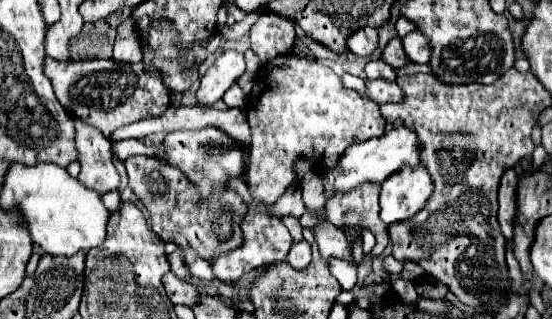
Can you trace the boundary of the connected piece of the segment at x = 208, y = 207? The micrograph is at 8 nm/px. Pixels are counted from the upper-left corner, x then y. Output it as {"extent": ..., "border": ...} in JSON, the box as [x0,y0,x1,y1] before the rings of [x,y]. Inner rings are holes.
{"extent":[124,156,248,262],"border":[[[132,156],[128,160],[124,160],[124,166],[128,170],[128,186],[132,188],[132,192],[140,198],[140,202],[146,206],[146,210],[150,212],[150,220],[152,220],[152,230],[164,240],[164,242],[174,242],[180,248],[194,248],[196,254],[210,262],[212,256],[220,258],[220,254],[228,254],[232,248],[240,246],[242,238],[242,230],[240,224],[248,212],[248,204],[234,192],[234,190],[226,190],[226,192],[212,192],[208,198],[202,198],[200,192],[196,190],[194,184],[188,184],[188,180],[184,178],[184,174],[180,174],[180,170],[176,170],[174,166],[168,166],[156,158],[148,158],[148,156]],[[150,172],[162,172],[164,182],[168,184],[168,194],[164,196],[154,196],[150,192],[148,186],[148,174]],[[222,206],[232,206],[234,208],[234,236],[230,238],[230,246],[224,248],[226,242],[218,242],[216,234],[210,230],[212,220],[216,220],[220,216],[220,208]]]}

